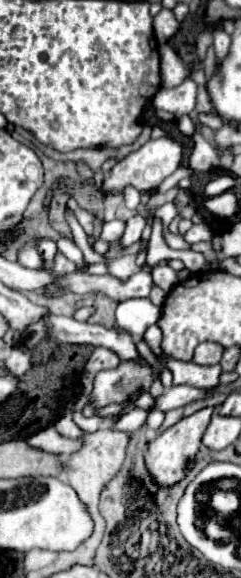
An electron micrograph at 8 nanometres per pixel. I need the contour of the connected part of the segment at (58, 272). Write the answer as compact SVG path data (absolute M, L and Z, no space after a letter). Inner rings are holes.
M57 252L57 256L55 256L55 260L53 260L53 266L51 268L47 268L53 276L65 276L65 274L71 274L73 272L74 263L69 260L69 258L65 258L61 252Z

